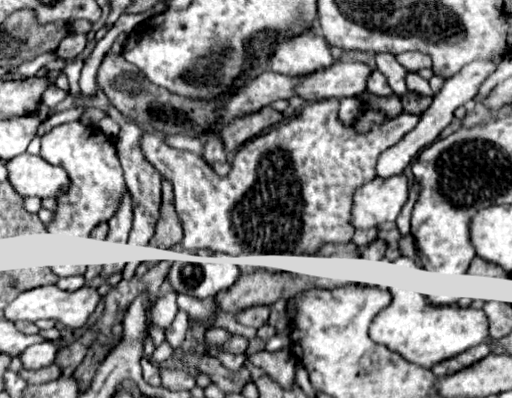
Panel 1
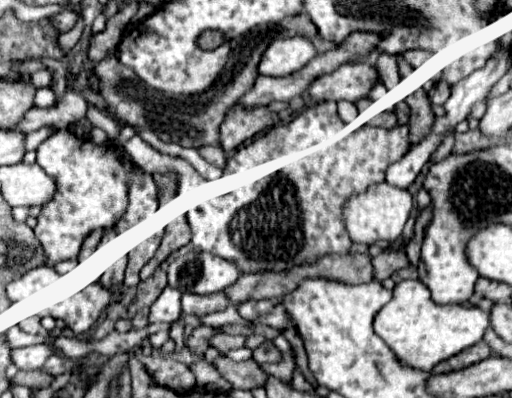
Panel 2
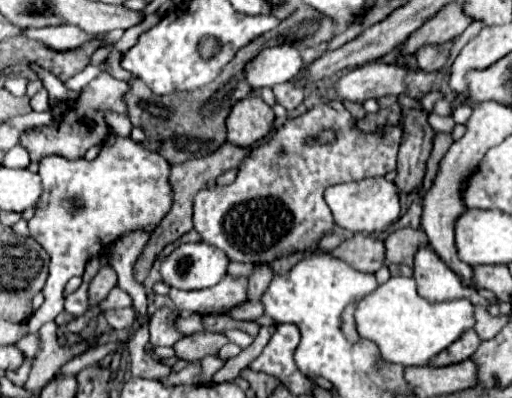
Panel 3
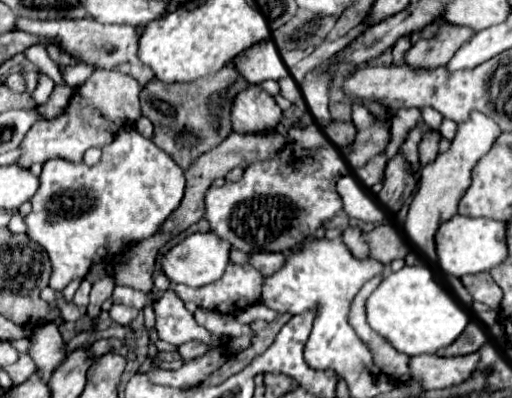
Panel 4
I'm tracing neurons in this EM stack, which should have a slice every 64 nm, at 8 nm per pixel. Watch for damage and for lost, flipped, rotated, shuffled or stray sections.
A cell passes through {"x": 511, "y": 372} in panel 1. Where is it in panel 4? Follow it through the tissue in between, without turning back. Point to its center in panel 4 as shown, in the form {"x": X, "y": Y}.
{"x": 433, "y": 373}

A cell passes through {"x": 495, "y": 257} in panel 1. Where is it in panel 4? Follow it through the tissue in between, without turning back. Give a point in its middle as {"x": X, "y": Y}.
{"x": 466, "y": 246}

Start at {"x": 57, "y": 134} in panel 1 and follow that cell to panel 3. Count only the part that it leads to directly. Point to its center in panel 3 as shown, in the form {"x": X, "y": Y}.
{"x": 86, "y": 206}

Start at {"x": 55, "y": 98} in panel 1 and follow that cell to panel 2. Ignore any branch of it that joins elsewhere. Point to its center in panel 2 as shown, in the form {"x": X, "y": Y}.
{"x": 42, "y": 98}

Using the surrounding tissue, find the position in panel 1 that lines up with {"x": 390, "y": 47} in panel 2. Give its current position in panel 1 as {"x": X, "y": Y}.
{"x": 394, "y": 47}

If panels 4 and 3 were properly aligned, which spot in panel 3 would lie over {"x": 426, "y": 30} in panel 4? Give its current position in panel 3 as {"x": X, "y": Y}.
{"x": 430, "y": 27}

